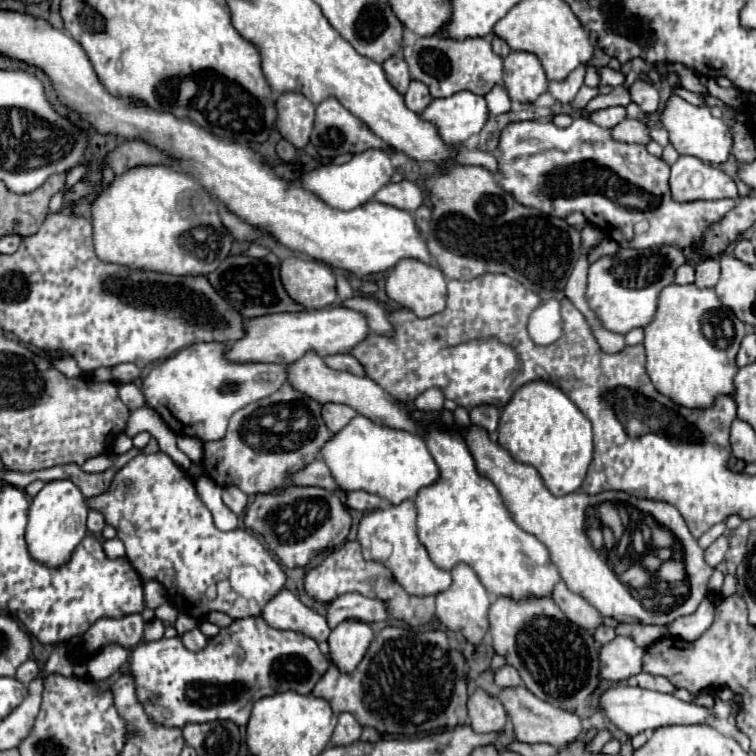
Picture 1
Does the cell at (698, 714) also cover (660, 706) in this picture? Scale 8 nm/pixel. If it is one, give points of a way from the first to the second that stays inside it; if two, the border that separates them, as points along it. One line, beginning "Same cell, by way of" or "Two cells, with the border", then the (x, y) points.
Same cell, by way of (679, 709)

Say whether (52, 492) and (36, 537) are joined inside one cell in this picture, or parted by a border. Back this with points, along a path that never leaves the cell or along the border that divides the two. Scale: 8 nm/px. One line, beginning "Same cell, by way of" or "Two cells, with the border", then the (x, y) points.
Same cell, by way of (47, 514)

